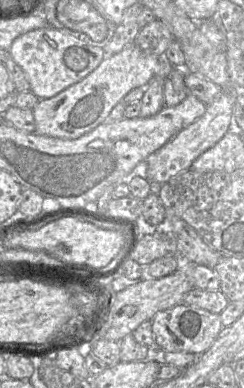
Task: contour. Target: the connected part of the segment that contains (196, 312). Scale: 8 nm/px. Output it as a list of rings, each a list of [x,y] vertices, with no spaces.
[[[184,303],[157,312],[151,322],[154,342],[162,349],[170,352],[188,352],[195,356],[204,353],[223,328],[218,314]]]

